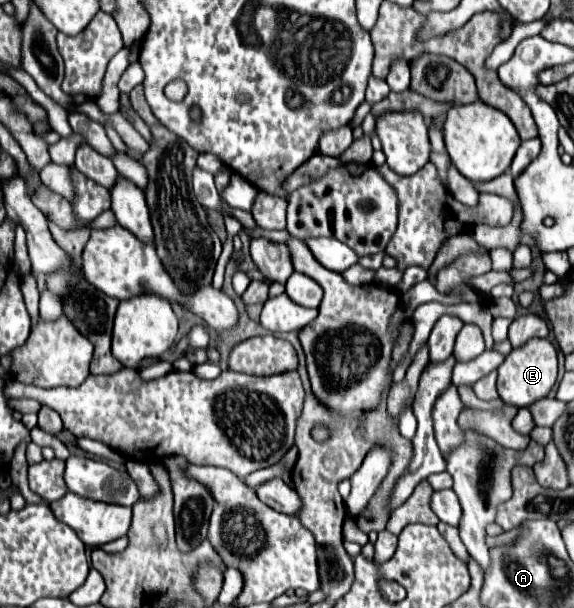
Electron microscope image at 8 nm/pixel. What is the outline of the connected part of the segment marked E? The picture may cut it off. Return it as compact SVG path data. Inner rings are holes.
M546 338L530 340L522 348L512 350L498 368L498 394L506 404L514 404L516 408L530 406L548 396L548 392L556 384L556 372L558 372L556 348L550 344L550 340Z

